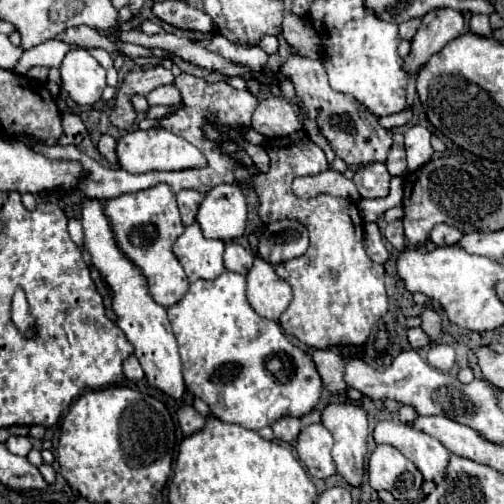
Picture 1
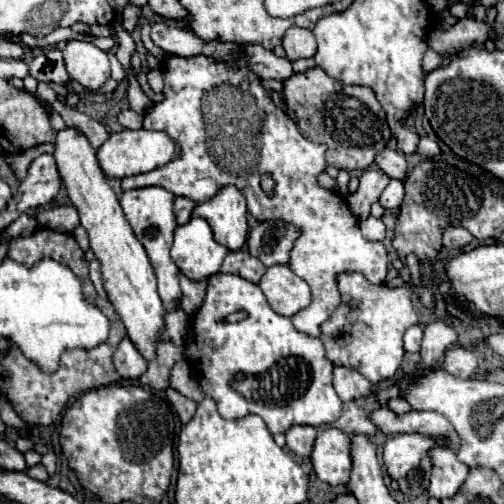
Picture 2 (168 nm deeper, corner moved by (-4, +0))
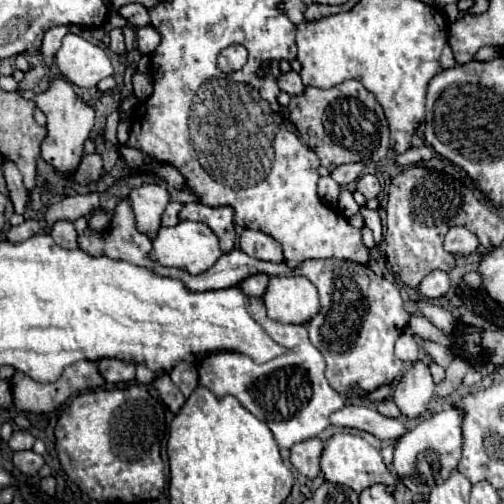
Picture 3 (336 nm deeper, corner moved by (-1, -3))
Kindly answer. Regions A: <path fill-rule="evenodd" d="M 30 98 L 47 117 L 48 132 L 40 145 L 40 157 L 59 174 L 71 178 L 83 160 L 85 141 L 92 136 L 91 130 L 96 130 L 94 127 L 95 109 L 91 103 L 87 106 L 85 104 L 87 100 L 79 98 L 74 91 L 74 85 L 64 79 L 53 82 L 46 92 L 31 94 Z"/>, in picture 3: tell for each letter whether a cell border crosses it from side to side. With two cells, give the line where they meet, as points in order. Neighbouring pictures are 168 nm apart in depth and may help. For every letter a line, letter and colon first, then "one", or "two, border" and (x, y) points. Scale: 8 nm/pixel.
A: one

